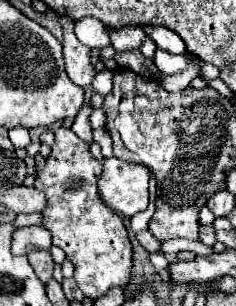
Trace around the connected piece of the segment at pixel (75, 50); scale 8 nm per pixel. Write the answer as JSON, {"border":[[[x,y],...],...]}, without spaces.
{"border":[[[61,17],[61,23],[63,23],[63,59],[65,65],[65,71],[69,78],[77,84],[77,81],[81,83],[83,81],[83,89],[91,87],[91,81],[93,81],[96,75],[96,70],[91,61],[89,61],[89,47],[85,47],[83,43],[79,43],[79,39],[75,37],[73,33],[73,19],[67,19],[67,17]]]}

